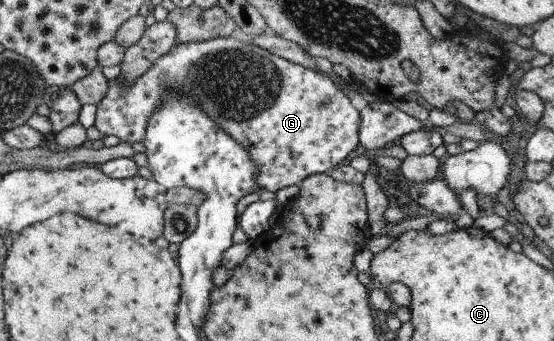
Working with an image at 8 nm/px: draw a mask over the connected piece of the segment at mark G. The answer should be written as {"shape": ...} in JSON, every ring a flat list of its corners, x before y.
{"shape":[[237,32,226,37,214,37,200,43,174,43,173,51,162,53,142,75,130,85,124,85,118,77,107,81,107,91,96,103,93,125,103,136,114,135,120,142,142,143,146,121,154,115,162,103,166,91,176,89,182,97,196,101,198,107,236,143,248,151,256,167,254,183,256,193,274,193,282,187,299,184,308,175,329,173,355,150,359,144,357,129,359,111,350,103,344,92,324,73,316,73,302,65,286,61,250,42]]}

